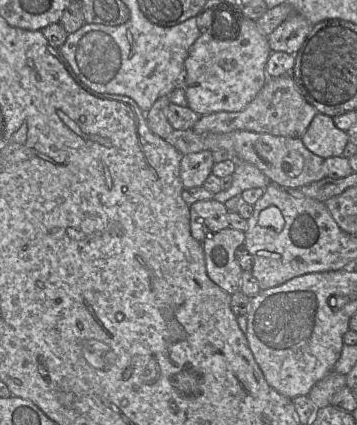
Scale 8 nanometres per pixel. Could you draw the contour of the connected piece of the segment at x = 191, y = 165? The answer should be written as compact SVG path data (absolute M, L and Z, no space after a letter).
M204 150L184 154L180 161L180 179L183 187L202 186L205 179L211 174L213 165L212 151Z

